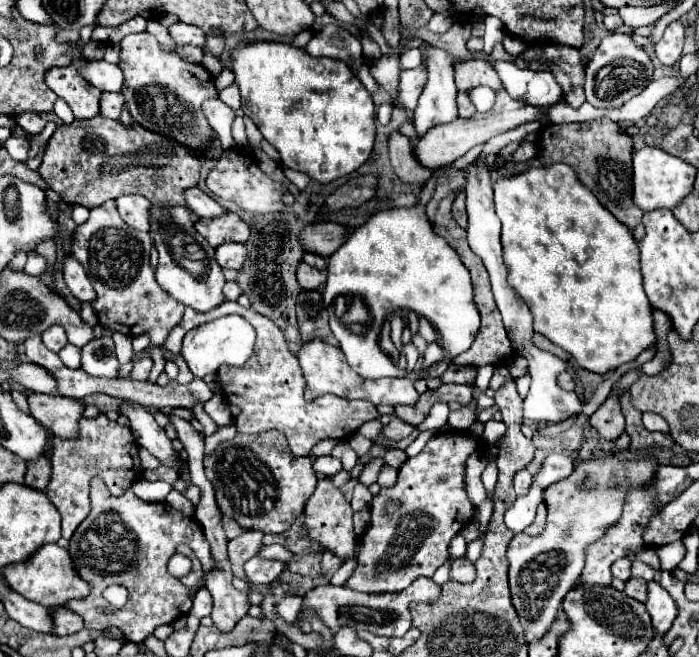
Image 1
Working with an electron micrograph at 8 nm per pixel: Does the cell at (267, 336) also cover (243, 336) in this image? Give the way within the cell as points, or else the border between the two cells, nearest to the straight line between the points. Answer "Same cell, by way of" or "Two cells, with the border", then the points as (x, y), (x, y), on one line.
Two cells, with the border (217, 373), (219, 367), (223, 365), (235, 367), (244, 365), (246, 360), (253, 354), (257, 334), (255, 328), (242, 316)

